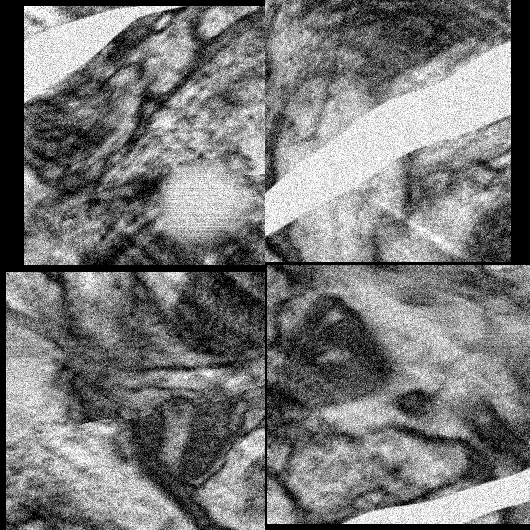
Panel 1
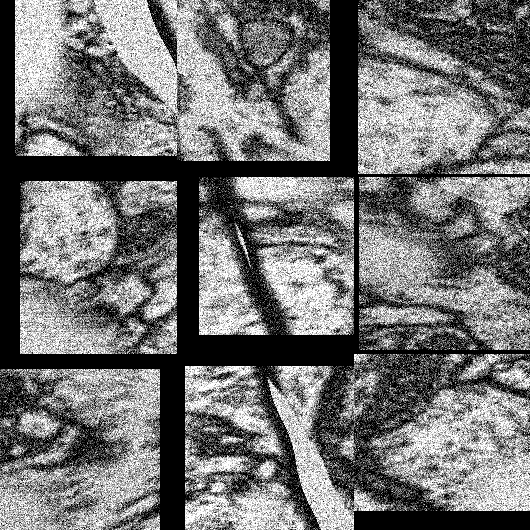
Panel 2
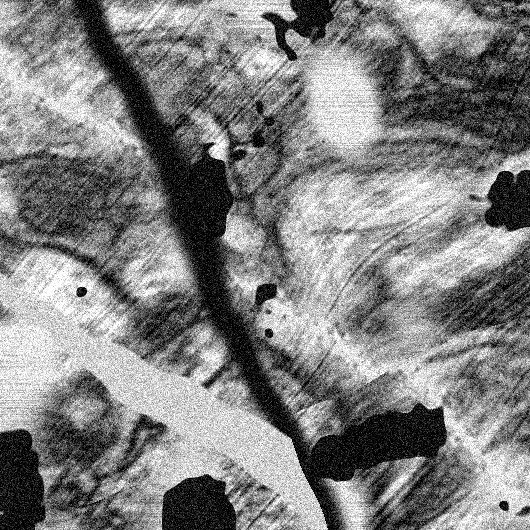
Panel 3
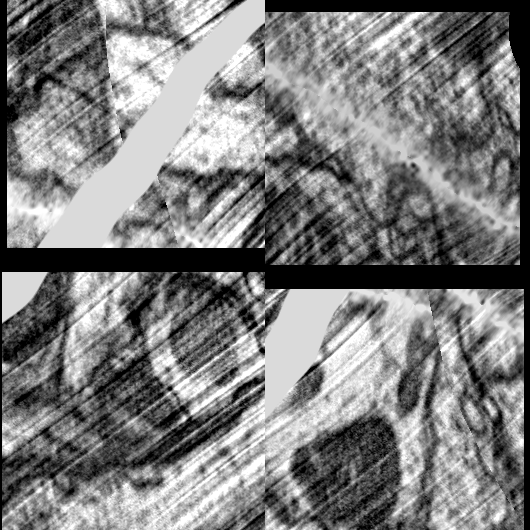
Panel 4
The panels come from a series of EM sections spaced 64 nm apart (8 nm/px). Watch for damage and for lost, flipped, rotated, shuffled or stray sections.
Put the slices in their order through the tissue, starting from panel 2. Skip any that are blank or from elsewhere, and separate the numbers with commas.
2, 3, 1, 4

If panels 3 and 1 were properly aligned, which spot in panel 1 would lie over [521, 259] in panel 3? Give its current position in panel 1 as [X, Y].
[474, 239]

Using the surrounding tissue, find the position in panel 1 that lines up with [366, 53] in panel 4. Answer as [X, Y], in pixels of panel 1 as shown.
[248, 158]

